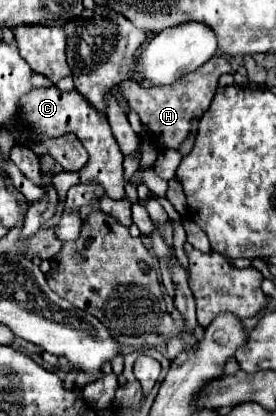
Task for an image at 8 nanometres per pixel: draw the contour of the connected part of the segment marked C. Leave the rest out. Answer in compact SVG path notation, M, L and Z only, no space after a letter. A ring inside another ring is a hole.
M51 86L51 88L33 88L31 94L25 94L23 102L19 102L19 110L23 110L23 118L27 118L27 126L31 126L31 130L47 134L51 138L63 136L63 126L67 126L67 130L77 134L77 138L83 142L83 146L85 146L89 154L87 166L83 170L79 170L77 175L63 170L53 178L53 188L57 190L58 200L63 205L69 186L81 182L97 182L103 186L109 197L116 200L123 200L125 198L123 154L119 152L115 136L111 134L107 116L99 114L93 106L89 106L81 94L77 94L75 90L73 92L61 92L57 86Z

